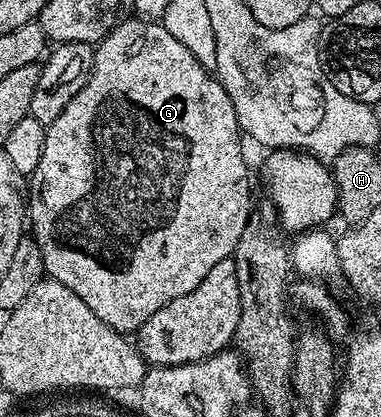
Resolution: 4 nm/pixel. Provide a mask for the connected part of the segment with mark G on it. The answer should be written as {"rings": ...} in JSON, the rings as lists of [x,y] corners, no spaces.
{"rings":[[[141,16],[134,17],[127,19],[126,22],[125,19],[118,21],[116,28],[103,41],[96,43],[93,52],[93,71],[87,84],[83,84],[79,96],[75,96],[75,100],[71,100],[71,104],[67,104],[67,108],[63,108],[63,112],[59,112],[59,117],[46,129],[43,156],[39,156],[39,168],[35,168],[35,172],[28,175],[27,178],[27,222],[31,227],[31,236],[35,240],[35,244],[39,244],[39,253],[43,256],[46,275],[52,281],[71,288],[71,292],[75,292],[75,296],[79,296],[79,300],[83,300],[83,304],[87,304],[87,308],[91,308],[91,312],[95,312],[95,316],[99,316],[99,320],[103,320],[103,324],[107,324],[113,330],[126,336],[132,335],[140,328],[147,320],[147,316],[155,316],[155,312],[159,312],[159,308],[163,308],[163,304],[167,304],[171,300],[179,300],[179,296],[187,296],[187,292],[191,292],[191,288],[196,288],[203,281],[203,276],[207,276],[207,272],[211,272],[211,268],[215,268],[215,264],[219,264],[219,260],[232,258],[233,250],[239,244],[239,236],[243,236],[243,228],[247,228],[247,220],[251,213],[249,166],[245,163],[245,150],[241,147],[243,135],[235,116],[235,104],[231,104],[231,96],[227,96],[227,92],[221,87],[221,83],[217,81],[216,77],[202,62],[195,60],[195,56],[191,56],[191,52],[187,52],[187,47],[179,44],[179,40],[175,40],[175,36],[171,36],[171,32],[167,32],[167,28],[162,26],[160,21],[146,20]]]}

